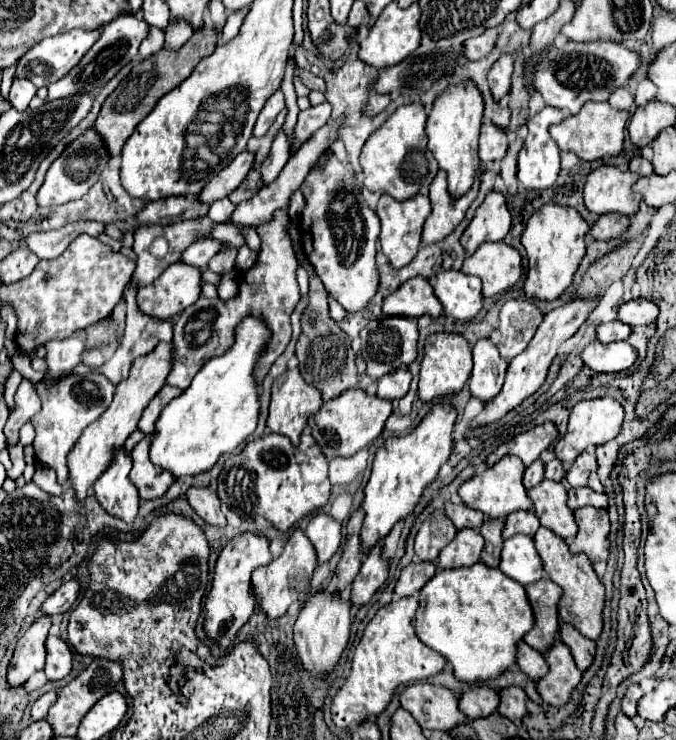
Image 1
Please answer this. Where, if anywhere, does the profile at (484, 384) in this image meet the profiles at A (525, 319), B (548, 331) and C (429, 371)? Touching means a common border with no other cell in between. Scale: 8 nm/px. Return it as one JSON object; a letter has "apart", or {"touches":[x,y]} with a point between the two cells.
{"A":{"touches":[501,355]},"B":{"touches":[502,384]},"C":{"touches":[472,364]}}

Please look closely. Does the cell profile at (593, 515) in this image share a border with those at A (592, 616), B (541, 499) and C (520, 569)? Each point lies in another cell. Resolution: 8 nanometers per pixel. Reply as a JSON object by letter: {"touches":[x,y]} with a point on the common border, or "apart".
{"A":{"touches":[578,554]},"B":{"touches":[576,527]},"C":"apart"}

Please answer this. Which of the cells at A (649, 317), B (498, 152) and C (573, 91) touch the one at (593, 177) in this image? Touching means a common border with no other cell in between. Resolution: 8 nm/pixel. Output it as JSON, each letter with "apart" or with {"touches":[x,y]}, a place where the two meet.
{"A":"apart","B":"apart","C":"apart"}

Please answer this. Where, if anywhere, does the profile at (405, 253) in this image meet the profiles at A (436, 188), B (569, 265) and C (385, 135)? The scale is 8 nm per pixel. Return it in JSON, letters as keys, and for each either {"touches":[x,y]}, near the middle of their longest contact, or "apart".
{"A":{"touches":[426,218]},"B":"apart","C":{"touches":[406,198]}}

